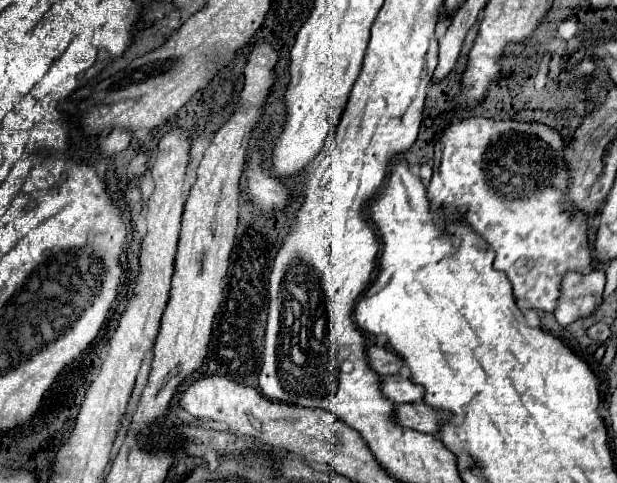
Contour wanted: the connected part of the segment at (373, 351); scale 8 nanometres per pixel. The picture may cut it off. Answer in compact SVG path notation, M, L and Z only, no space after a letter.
M380 345L368 347L366 355L368 355L370 369L376 371L378 375L396 375L402 367L402 359L394 351Z

